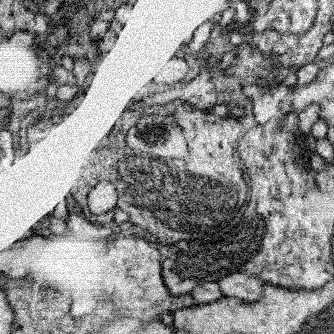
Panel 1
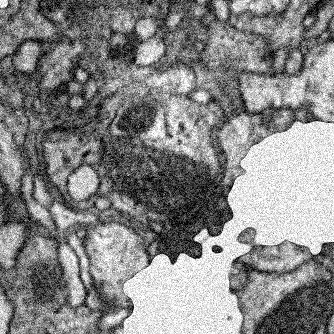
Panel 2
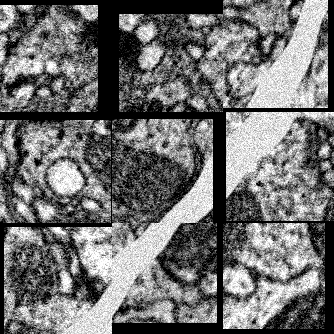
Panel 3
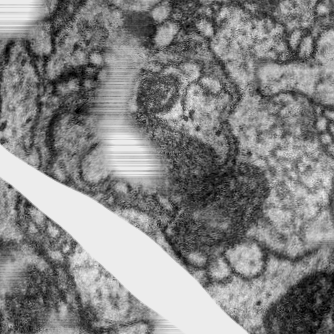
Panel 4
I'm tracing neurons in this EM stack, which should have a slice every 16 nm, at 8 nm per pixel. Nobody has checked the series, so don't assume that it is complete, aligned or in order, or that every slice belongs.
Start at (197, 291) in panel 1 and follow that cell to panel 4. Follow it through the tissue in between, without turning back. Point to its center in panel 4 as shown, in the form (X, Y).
(220, 269)

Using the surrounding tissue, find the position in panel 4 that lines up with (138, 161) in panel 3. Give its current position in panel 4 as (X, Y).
(173, 140)

